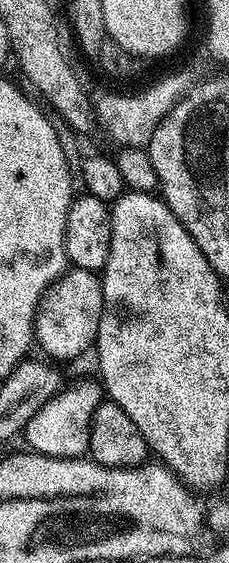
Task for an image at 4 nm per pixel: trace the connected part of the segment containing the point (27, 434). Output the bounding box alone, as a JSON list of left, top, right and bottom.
[22,381,102,459]

